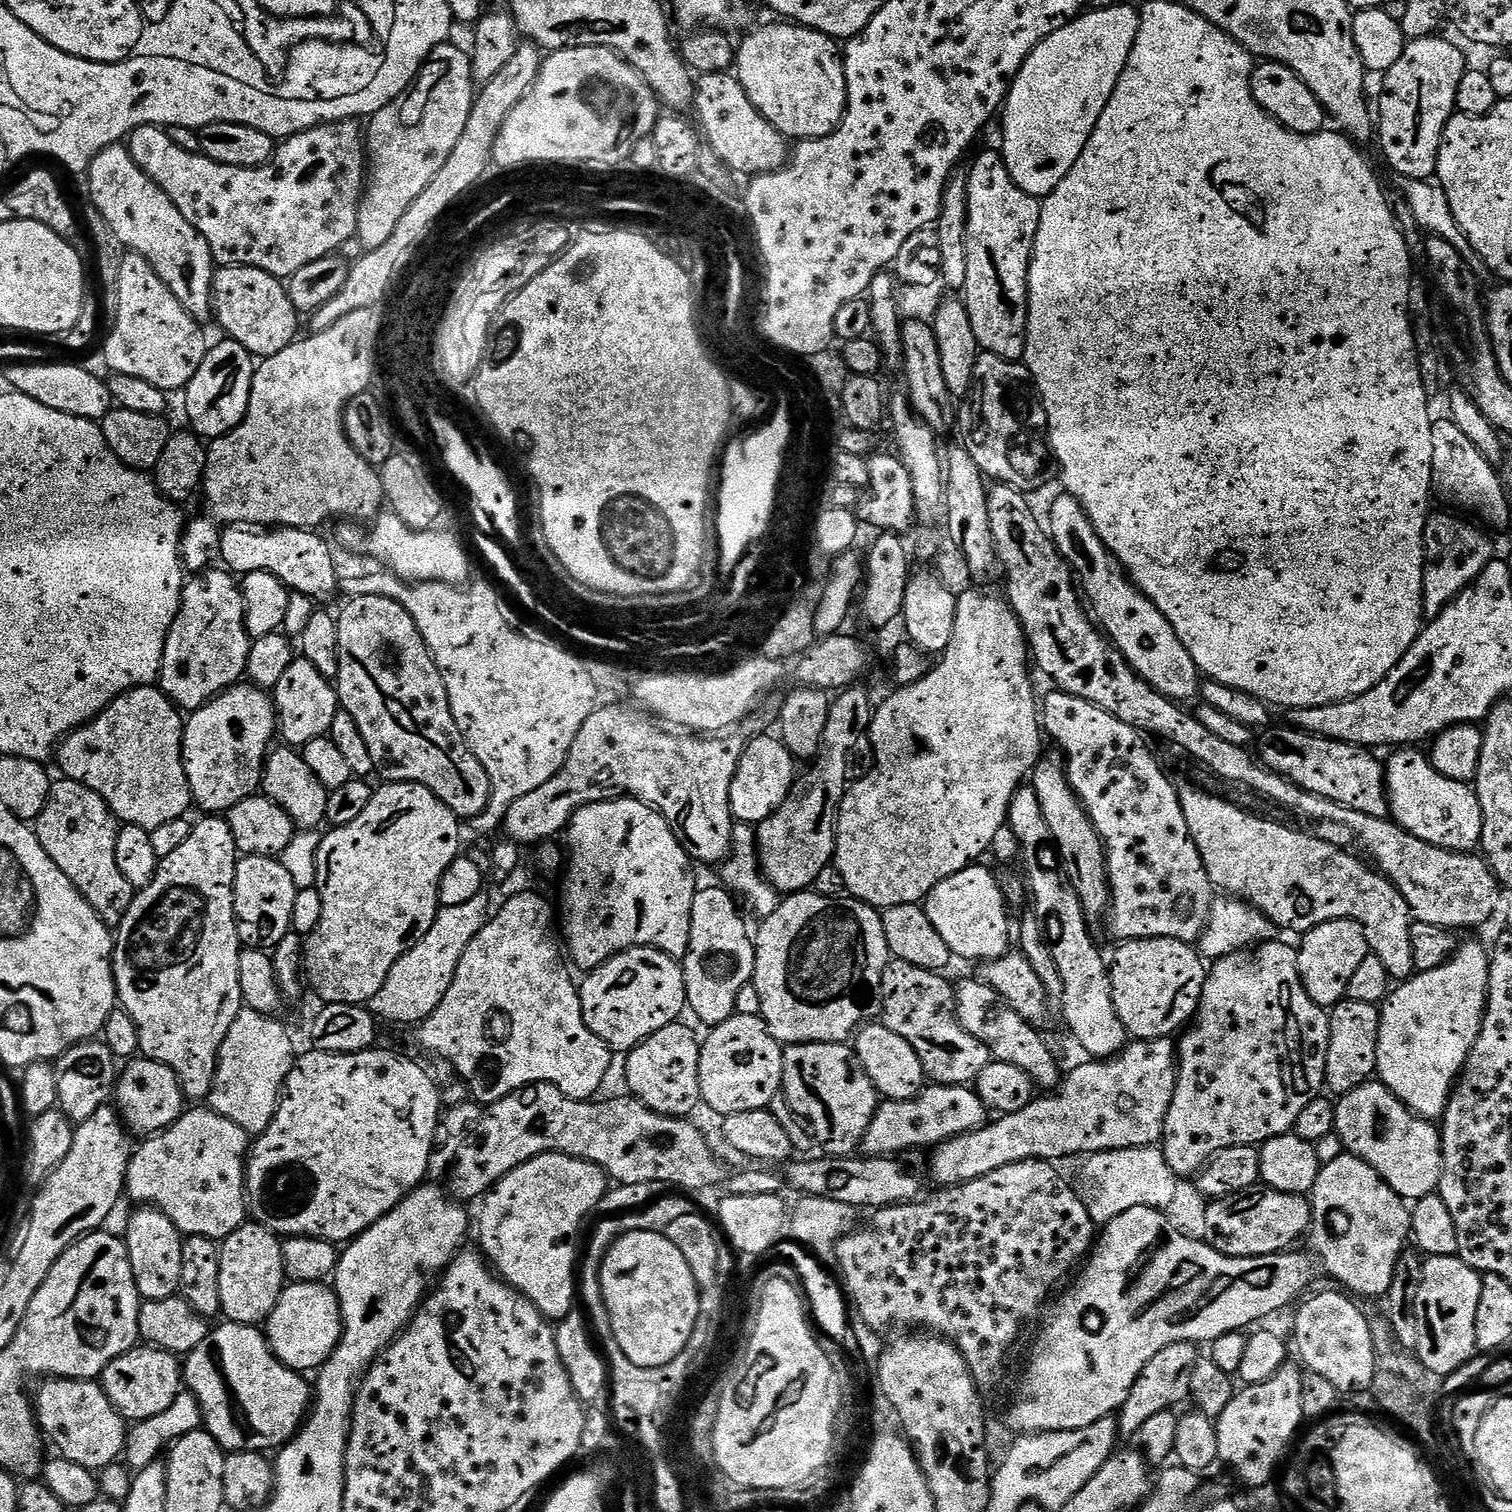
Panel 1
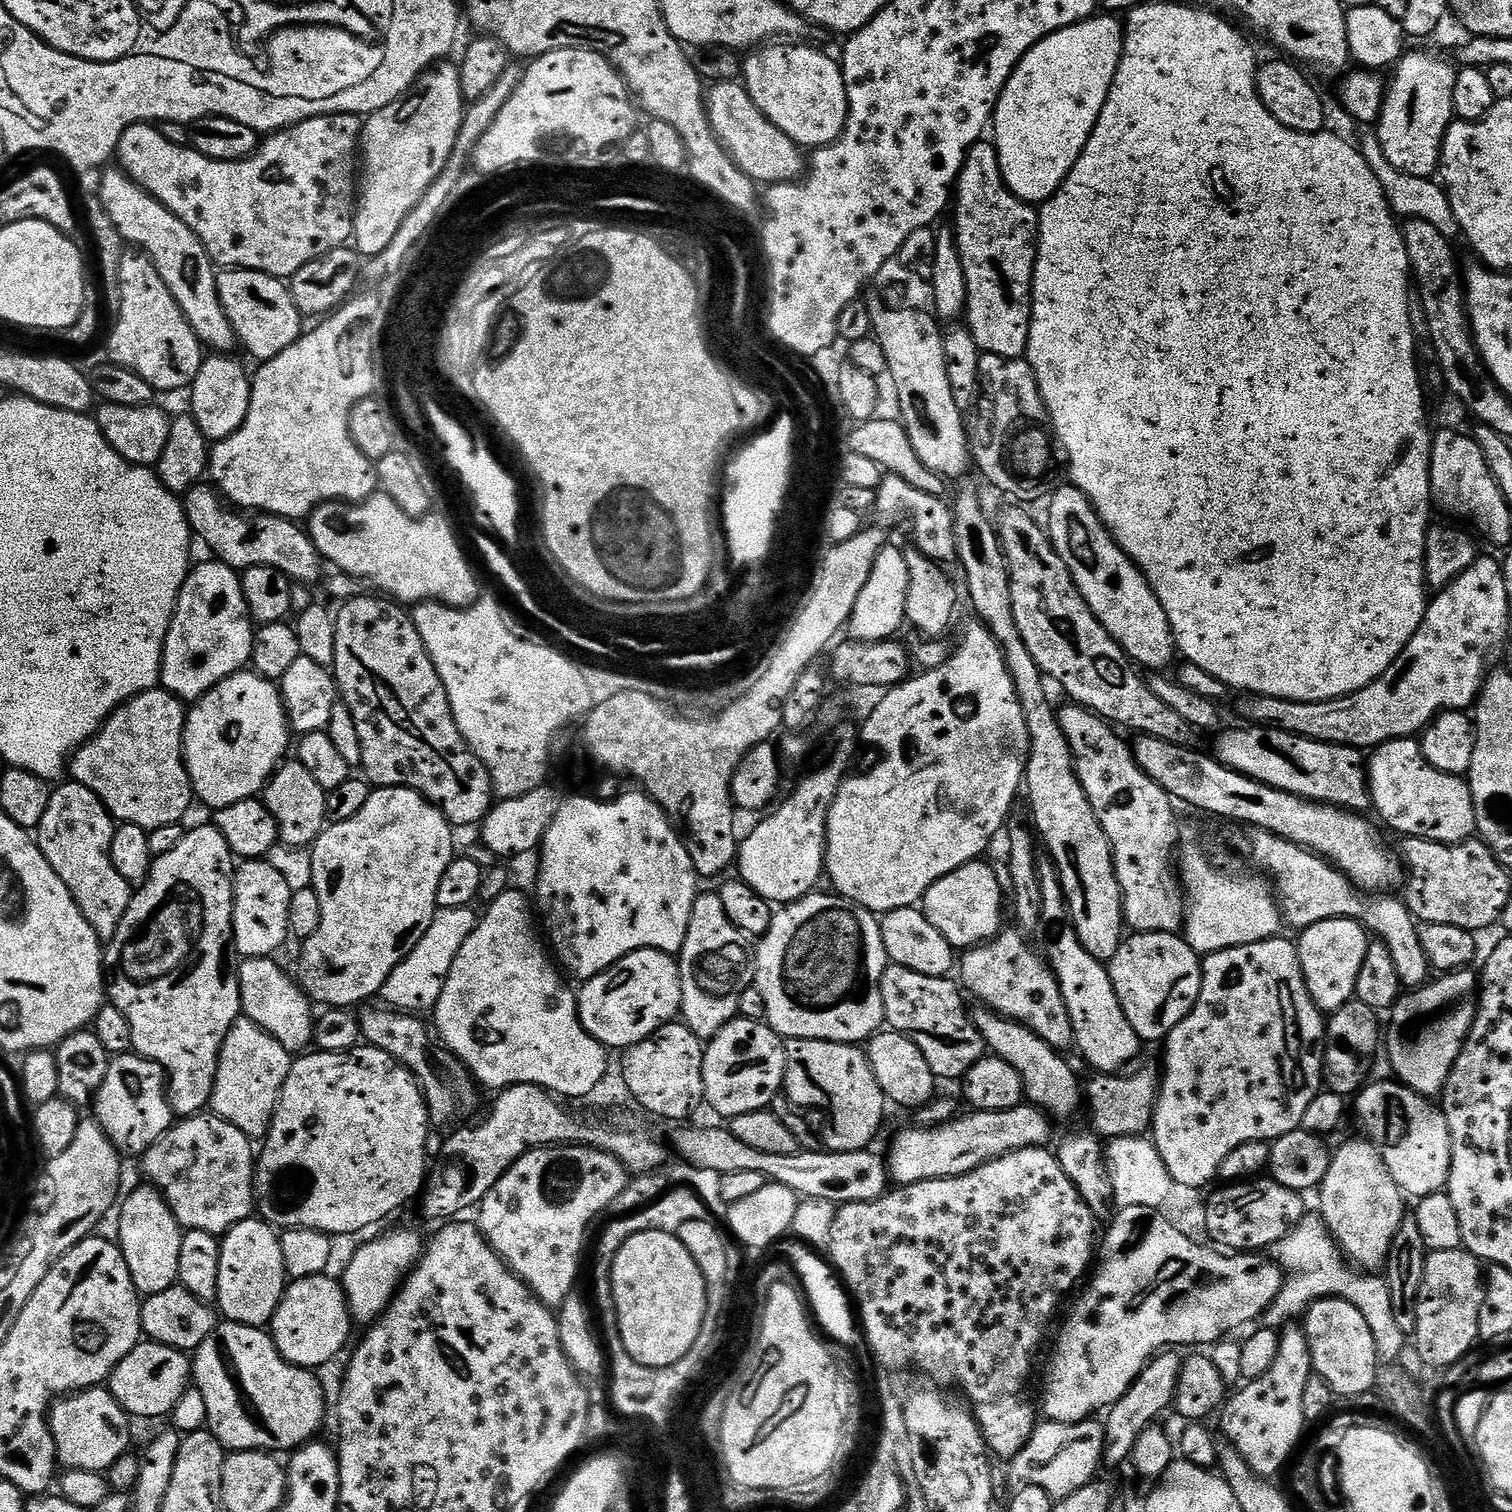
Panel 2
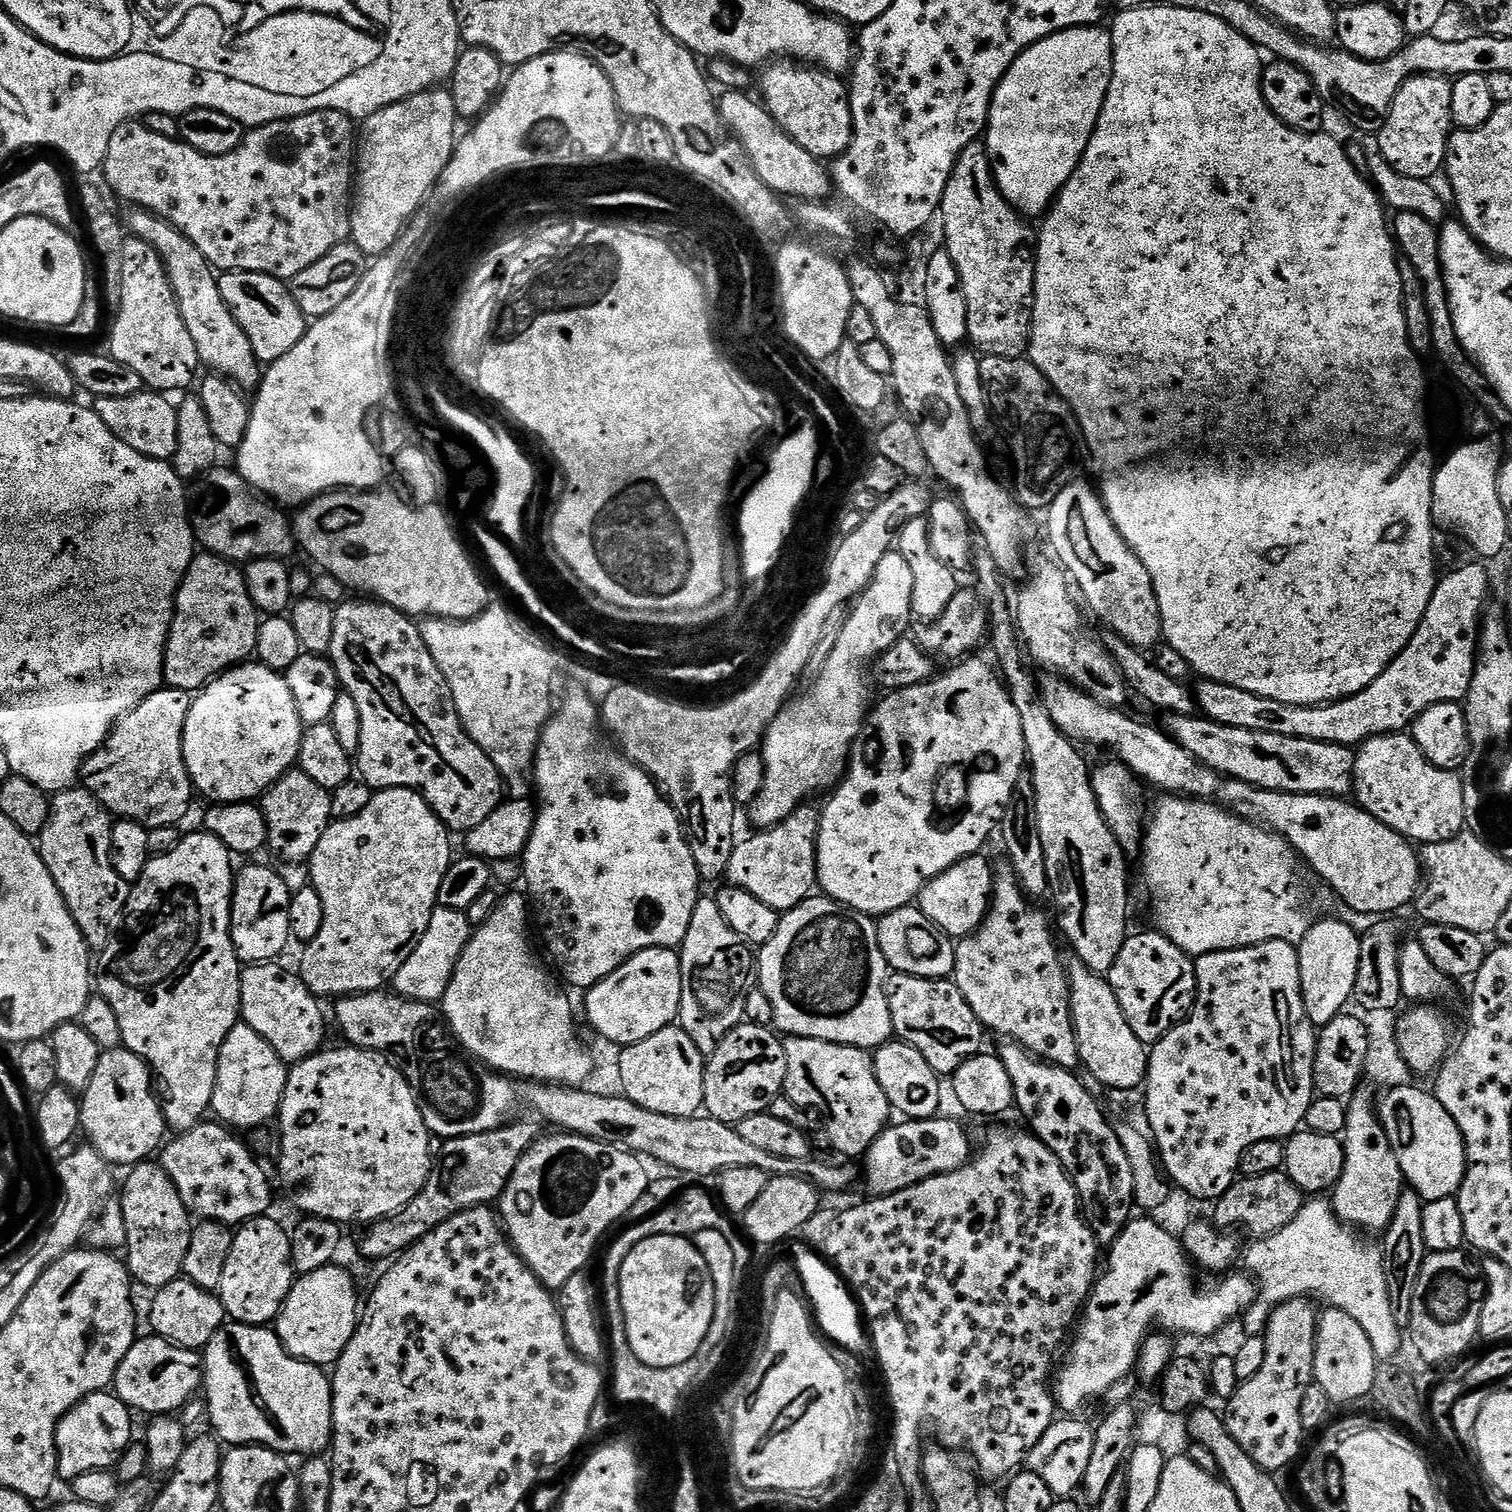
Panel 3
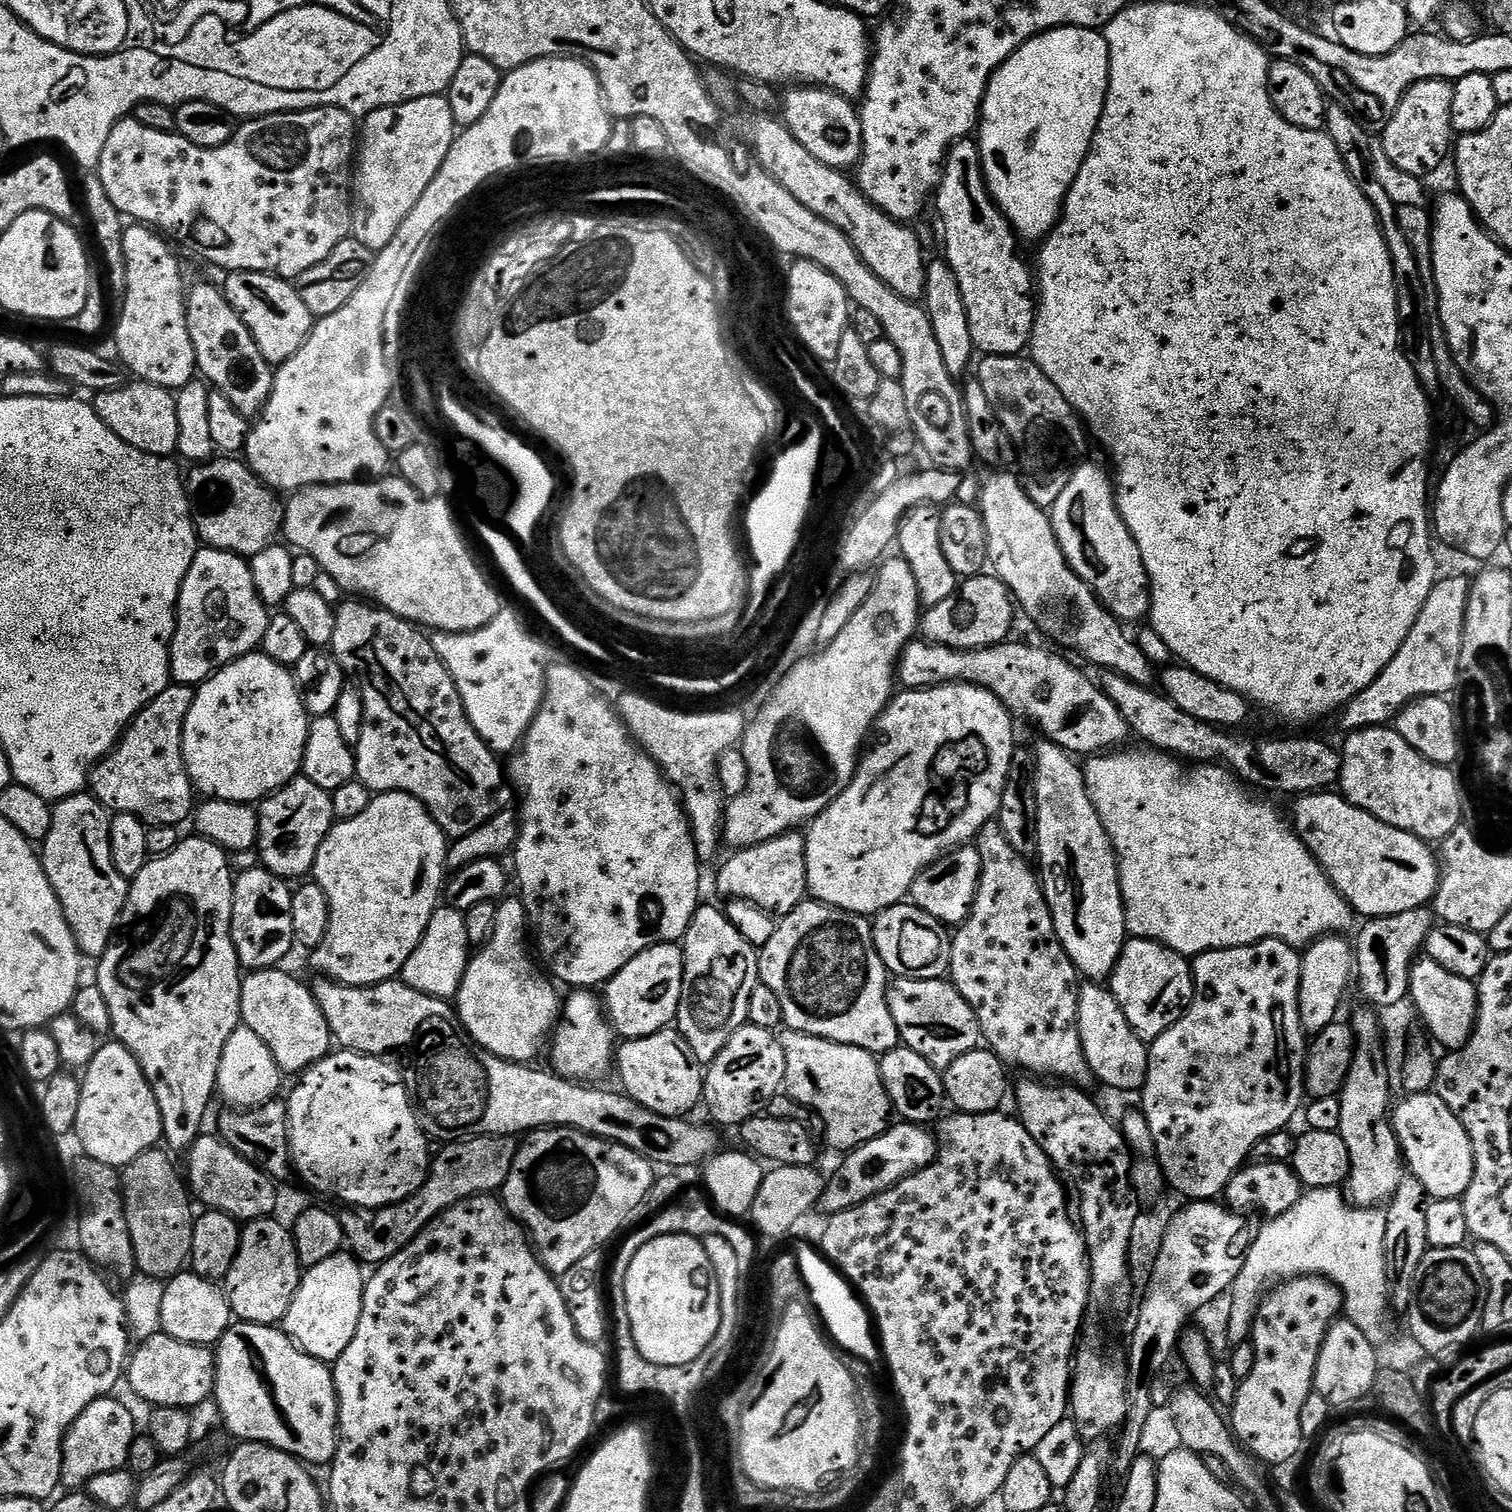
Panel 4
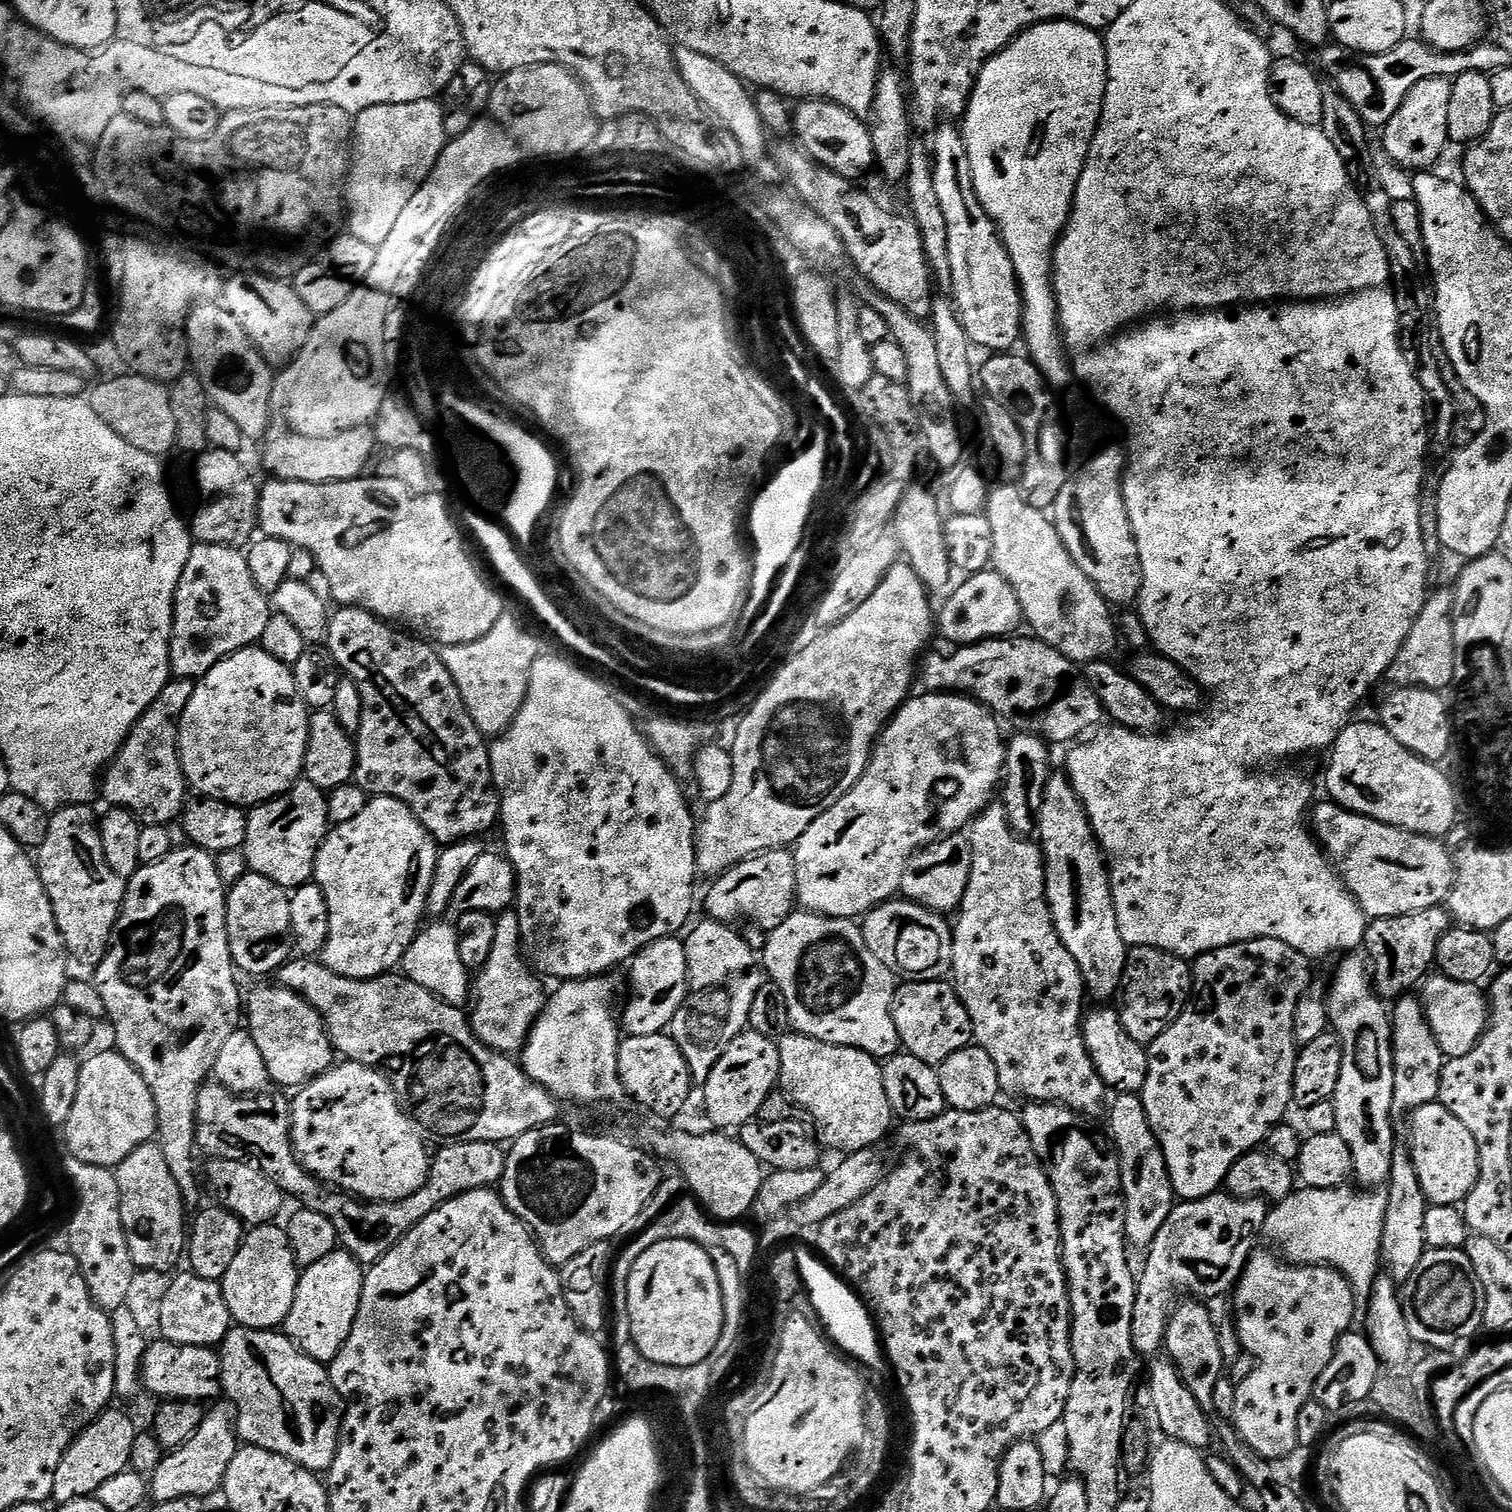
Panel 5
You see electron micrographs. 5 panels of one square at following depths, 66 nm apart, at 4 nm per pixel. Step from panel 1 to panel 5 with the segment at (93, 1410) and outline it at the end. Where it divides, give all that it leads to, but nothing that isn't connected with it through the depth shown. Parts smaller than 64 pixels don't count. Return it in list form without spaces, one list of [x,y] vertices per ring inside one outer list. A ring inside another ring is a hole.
[[[105,1410],[72,1441],[62,1462],[58,1464],[58,1474],[54,1474],[52,1500],[57,1505],[65,1504],[79,1496],[95,1494],[106,1482],[118,1478],[129,1471],[128,1463],[134,1450],[134,1438],[138,1425],[124,1412]]]

